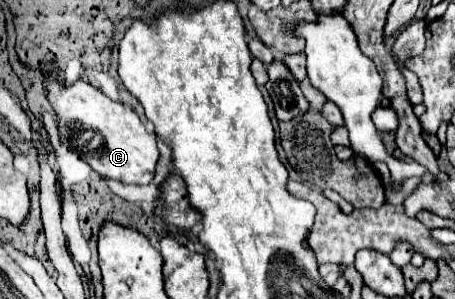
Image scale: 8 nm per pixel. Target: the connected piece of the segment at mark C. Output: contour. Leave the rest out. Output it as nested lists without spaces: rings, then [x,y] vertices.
[[[54,72],[44,74],[44,88],[58,120],[60,140],[68,150],[80,154],[80,158],[86,160],[90,168],[104,178],[120,180],[124,184],[152,182],[158,160],[156,136],[144,128],[138,114],[130,106],[106,98],[98,88],[84,80],[66,84]]]

